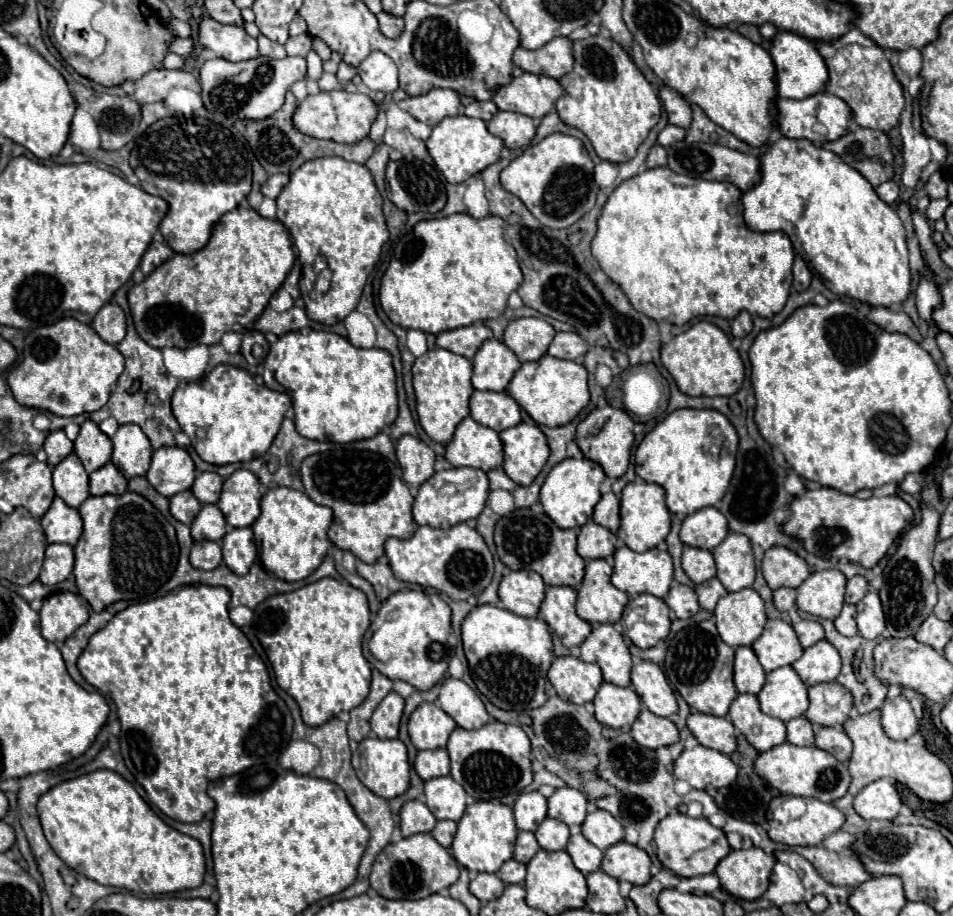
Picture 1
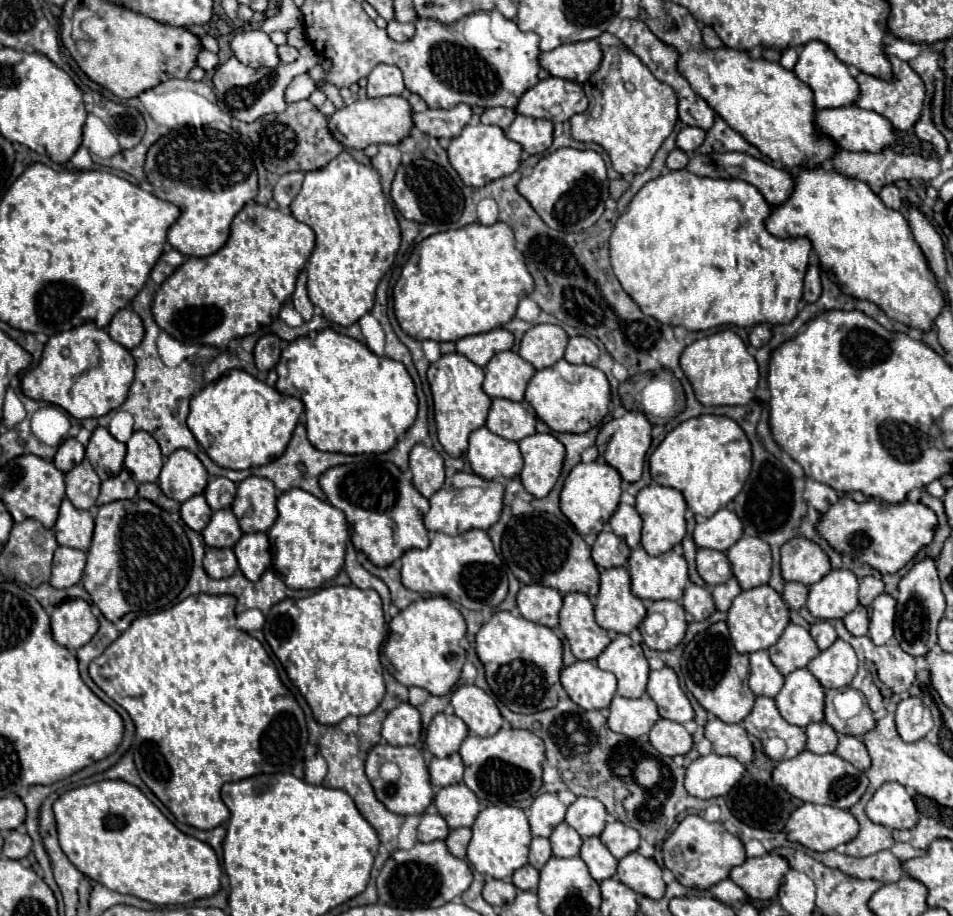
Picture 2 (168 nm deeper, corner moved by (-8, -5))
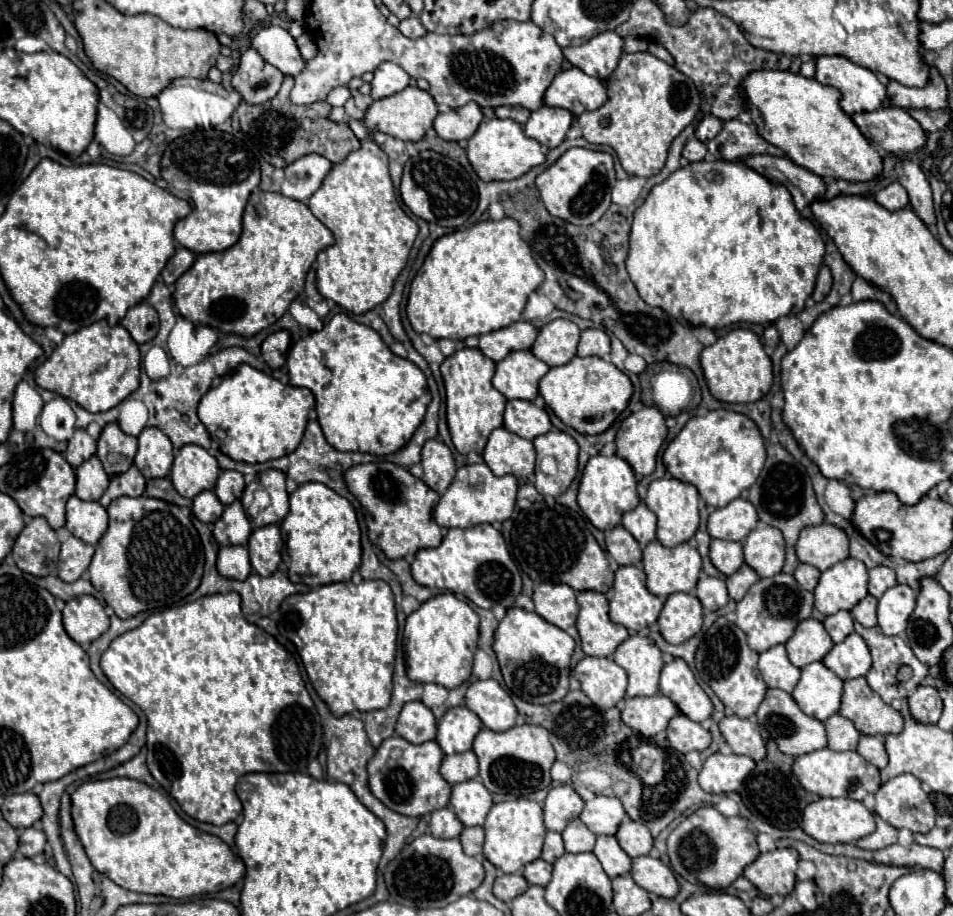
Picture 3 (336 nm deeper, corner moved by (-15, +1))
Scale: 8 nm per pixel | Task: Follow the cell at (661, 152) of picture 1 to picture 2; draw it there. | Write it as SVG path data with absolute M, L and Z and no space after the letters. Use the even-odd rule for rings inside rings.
M676 148L676 150L672 150L672 152L668 154L666 166L668 166L670 170L682 170L682 168L688 166L688 160L690 160L690 156L688 156L684 150Z

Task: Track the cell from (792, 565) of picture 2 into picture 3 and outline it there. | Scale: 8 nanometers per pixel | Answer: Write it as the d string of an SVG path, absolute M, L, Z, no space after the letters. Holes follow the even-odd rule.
M819 524L801 530L795 550L799 562L811 564L823 572L849 556L849 540L841 528Z

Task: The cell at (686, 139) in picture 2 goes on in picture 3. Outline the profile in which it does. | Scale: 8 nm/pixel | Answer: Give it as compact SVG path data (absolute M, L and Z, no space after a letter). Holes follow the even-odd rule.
M705 116L701 122L699 122L699 126L697 126L697 130L695 130L695 136L703 142L703 144L707 144L711 138L715 138L717 134L719 134L719 130L721 130L721 120L719 118L715 118L715 116Z

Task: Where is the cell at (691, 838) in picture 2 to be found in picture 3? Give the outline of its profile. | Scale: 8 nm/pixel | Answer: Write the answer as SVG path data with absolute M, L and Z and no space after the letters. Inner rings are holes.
M703 806L687 816L667 838L667 854L671 866L691 884L703 884L713 890L727 888L743 874L743 868L759 856L755 834L747 828L745 818L727 818L713 806Z

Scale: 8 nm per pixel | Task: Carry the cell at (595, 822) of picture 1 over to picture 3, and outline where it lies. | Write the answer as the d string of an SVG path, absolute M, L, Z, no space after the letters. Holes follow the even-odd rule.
M625 818L617 830L617 842L619 846L631 856L631 858L637 858L637 856L643 856L643 854L649 854L651 846L653 846L653 836L651 832L647 830L647 826L639 824L639 822L633 822L629 818Z

